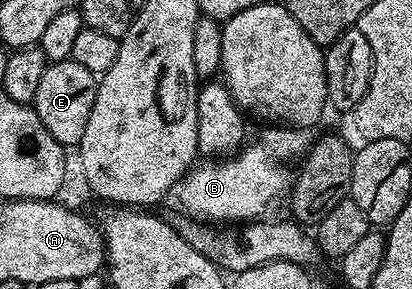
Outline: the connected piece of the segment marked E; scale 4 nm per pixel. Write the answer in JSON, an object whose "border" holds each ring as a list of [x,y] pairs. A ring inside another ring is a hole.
{"border":[[[71,58],[49,63],[42,78],[38,81],[38,90],[34,107],[42,126],[59,144],[79,145],[82,134],[86,134],[86,122],[90,122],[90,110],[94,110],[96,97],[97,73],[78,66]]]}

